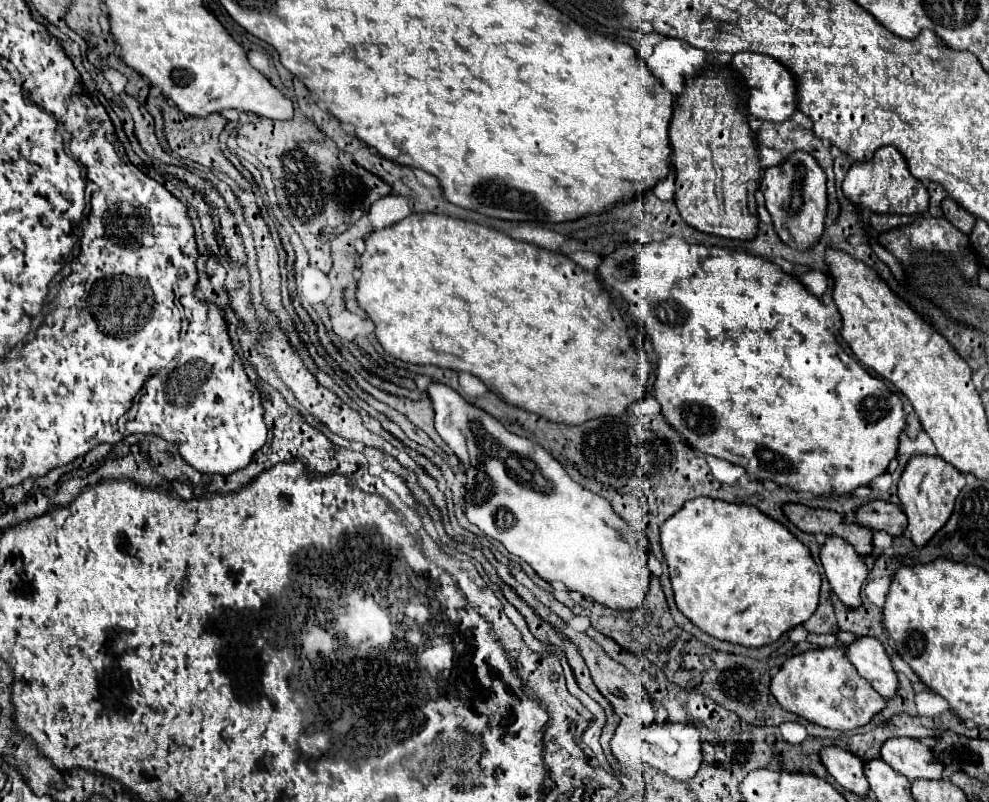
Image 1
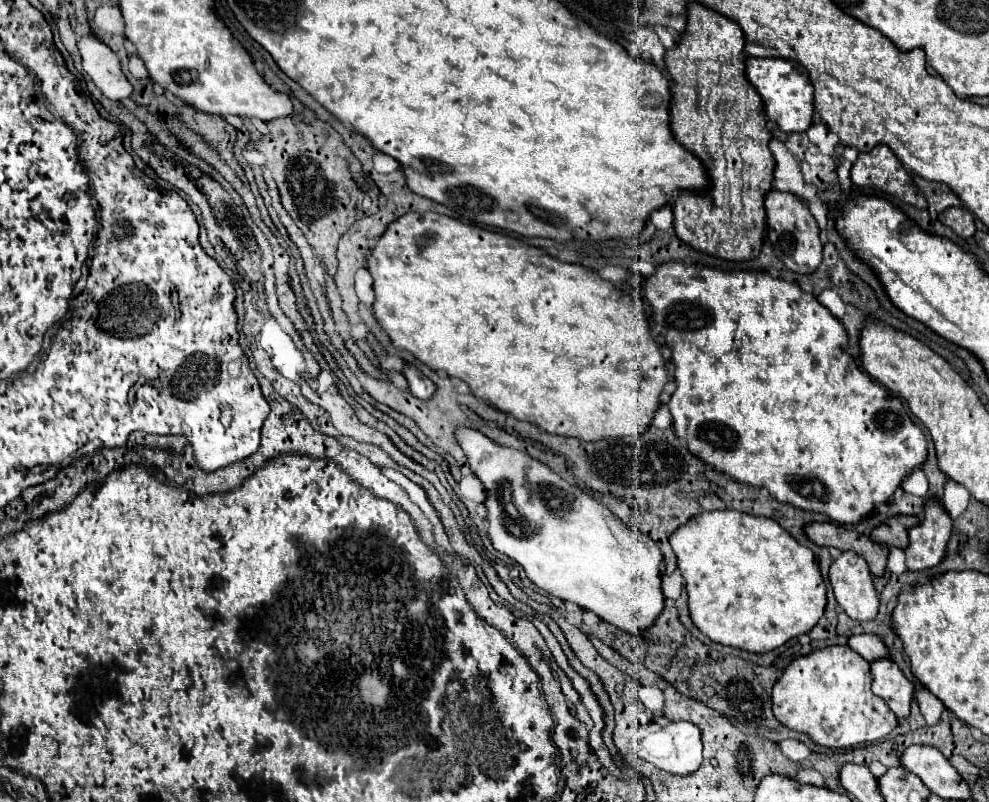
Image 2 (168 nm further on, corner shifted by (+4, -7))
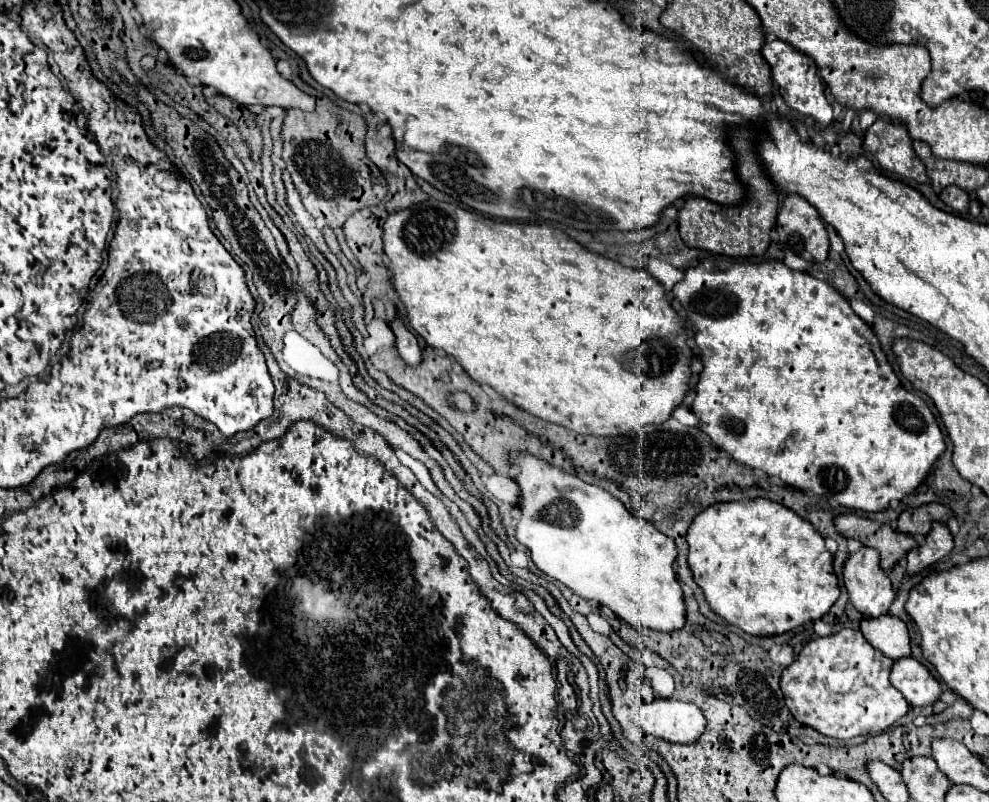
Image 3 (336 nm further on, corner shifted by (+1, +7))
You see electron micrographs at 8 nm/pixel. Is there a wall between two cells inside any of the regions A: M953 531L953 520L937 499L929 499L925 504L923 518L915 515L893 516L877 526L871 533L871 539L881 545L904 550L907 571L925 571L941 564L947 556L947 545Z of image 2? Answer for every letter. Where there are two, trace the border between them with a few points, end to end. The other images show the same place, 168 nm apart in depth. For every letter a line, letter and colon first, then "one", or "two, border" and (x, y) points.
A: two, border (921, 518), (907, 532), (908, 544), (904, 550)

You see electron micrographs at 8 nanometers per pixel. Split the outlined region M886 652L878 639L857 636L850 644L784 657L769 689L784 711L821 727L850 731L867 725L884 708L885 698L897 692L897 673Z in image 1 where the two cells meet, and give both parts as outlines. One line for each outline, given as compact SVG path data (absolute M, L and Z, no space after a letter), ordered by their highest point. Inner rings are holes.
M857 636L850 644L843 645L843 648L845 649L846 660L856 668L860 676L866 679L880 696L888 698L896 694L898 689L897 673L890 664L887 651L878 639L870 636Z
M843 646L814 648L782 660L769 689L784 711L801 719L846 732L867 725L885 706L885 698L846 660Z

